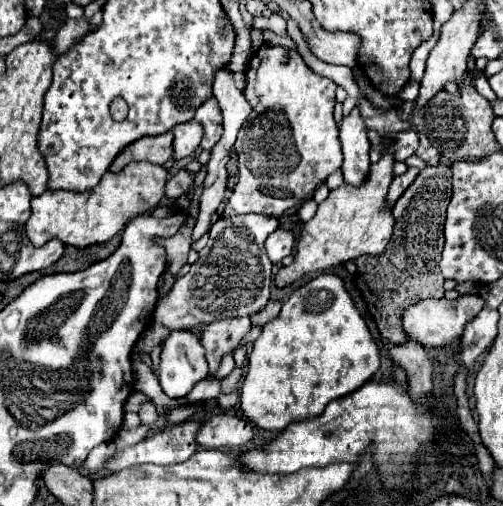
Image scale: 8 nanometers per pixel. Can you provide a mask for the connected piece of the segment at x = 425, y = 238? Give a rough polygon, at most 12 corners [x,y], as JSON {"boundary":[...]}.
{"boundary":[[427,166],[395,202],[383,254],[357,258],[357,286],[383,338],[443,298],[439,258],[451,168]]}

